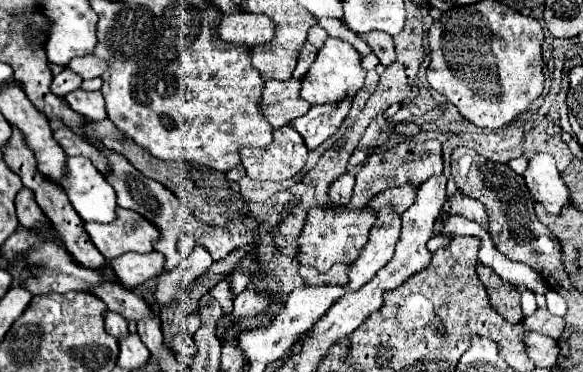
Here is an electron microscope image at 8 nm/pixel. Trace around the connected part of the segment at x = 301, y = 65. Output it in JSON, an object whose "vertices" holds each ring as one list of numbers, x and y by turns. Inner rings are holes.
{"vertices":[[304,41,304,45,302,45,302,49,300,49,300,55,298,55,298,65,296,65,296,69,294,69,294,77,296,79,302,79,304,77,304,73,310,69,310,65,314,63,314,59,316,59,316,47,312,47,308,41]]}

